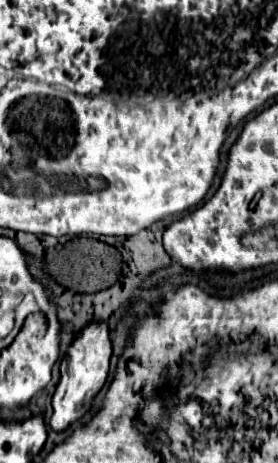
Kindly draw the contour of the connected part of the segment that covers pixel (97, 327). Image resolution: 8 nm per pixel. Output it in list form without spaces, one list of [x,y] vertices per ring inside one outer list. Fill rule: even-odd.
[[[88,324],[80,336],[72,342],[66,358],[60,364],[60,384],[52,396],[52,408],[54,414],[50,418],[50,428],[54,432],[66,430],[72,422],[80,420],[92,406],[92,400],[102,390],[108,378],[110,370],[110,358],[112,358],[112,344],[108,338],[108,326],[106,324]]]

